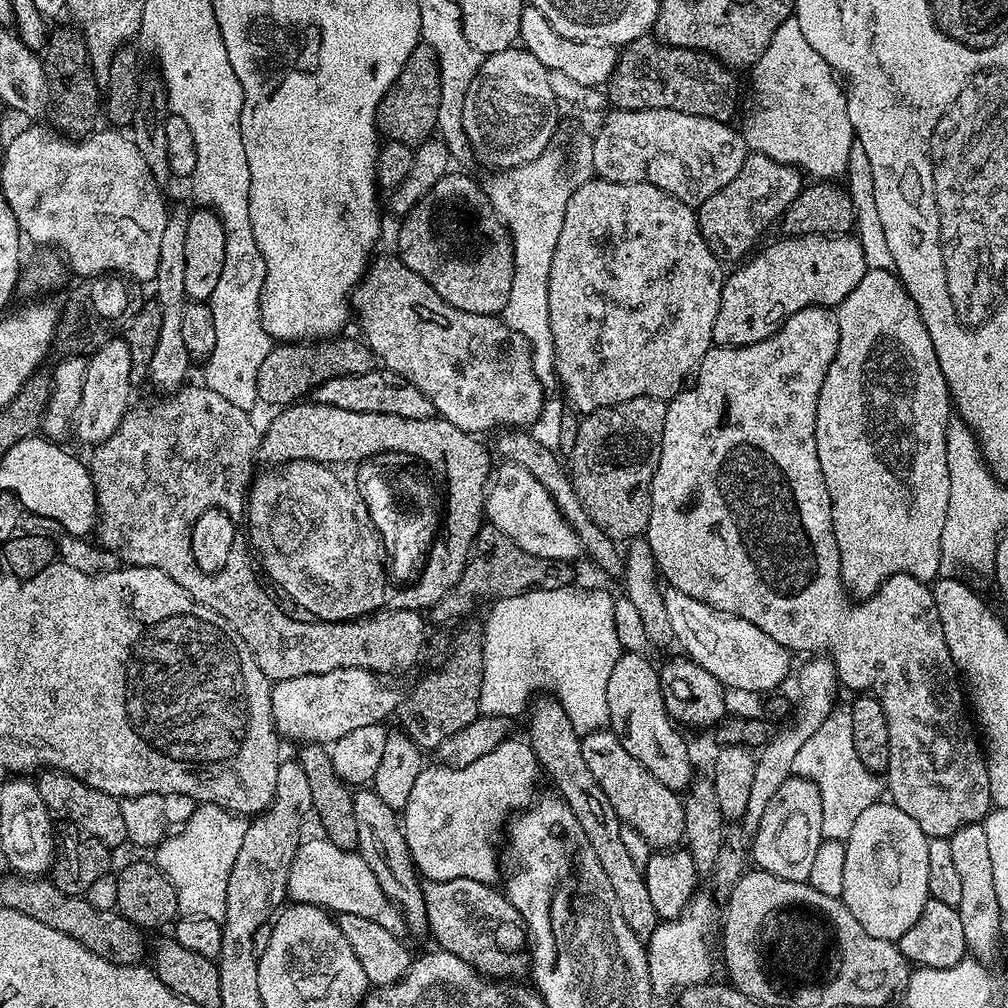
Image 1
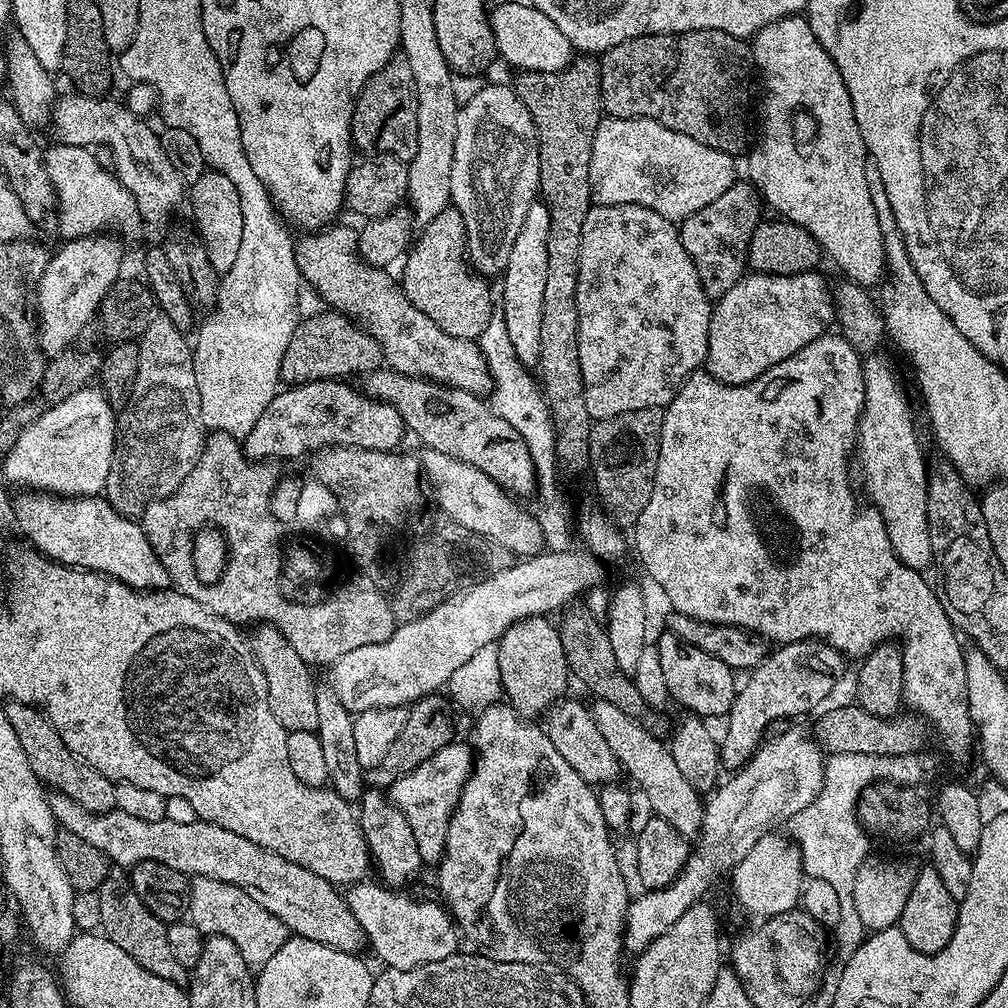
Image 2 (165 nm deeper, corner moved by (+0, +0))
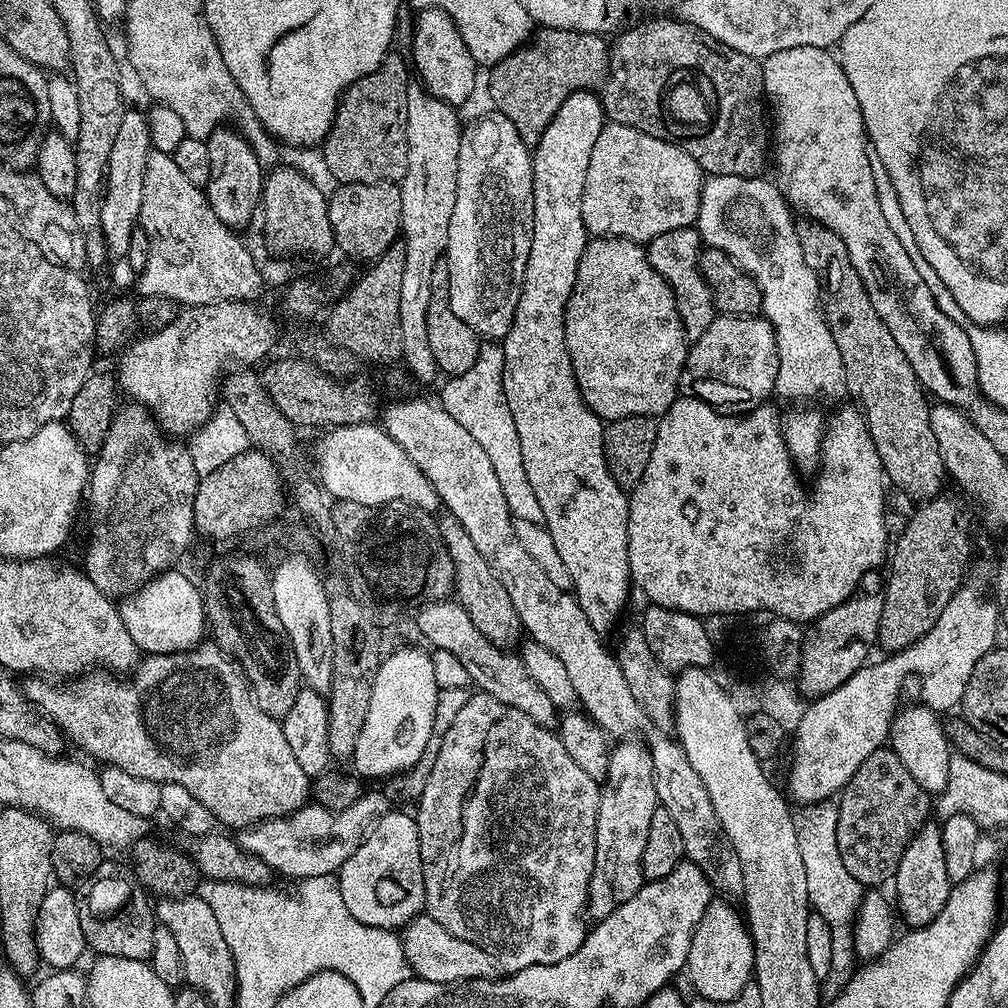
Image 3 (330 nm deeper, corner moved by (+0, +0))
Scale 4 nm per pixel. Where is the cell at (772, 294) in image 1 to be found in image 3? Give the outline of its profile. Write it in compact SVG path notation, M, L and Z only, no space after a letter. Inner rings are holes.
M717 315L702 338L691 341L680 375L680 392L696 396L725 414L753 412L776 390L778 346L776 331L763 315Z

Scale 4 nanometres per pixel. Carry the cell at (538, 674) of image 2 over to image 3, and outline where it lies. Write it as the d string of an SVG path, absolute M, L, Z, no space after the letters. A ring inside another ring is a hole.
M444 514L444 517L441 515L438 523L444 536L448 538L448 546L452 548L452 554L456 559L458 576L454 589L455 599L464 607L466 614L470 614L470 622L474 622L474 626L478 626L478 630L482 630L482 634L486 634L490 642L494 642L499 648L511 649L511 644L522 636L522 627L514 610L514 602L510 602L510 594L506 594L506 586L498 582L498 574L494 574L486 558L478 554L478 546L474 546L470 534L466 534L460 523L450 514Z

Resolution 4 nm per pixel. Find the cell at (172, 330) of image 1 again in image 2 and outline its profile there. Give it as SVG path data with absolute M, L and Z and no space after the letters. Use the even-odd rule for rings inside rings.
M162 314L150 318L150 326L140 333L138 347L140 361L134 386L128 395L126 406L119 409L116 417L116 449L110 474L102 493L108 505L124 516L133 518L143 513L144 507L151 500L162 500L174 494L182 482L194 470L200 460L206 439L206 429L202 422L202 402L198 398L198 382L194 382L194 362L192 361L193 345L185 333L170 318Z

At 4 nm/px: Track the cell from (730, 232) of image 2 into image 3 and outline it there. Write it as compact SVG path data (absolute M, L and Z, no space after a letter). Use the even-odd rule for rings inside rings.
M695 227L666 230L666 234L658 234L658 238L647 241L646 251L650 266L654 266L654 270L658 270L658 274L662 274L662 278L672 287L685 337L689 341L702 338L702 334L706 334L706 326L716 320L718 313L710 286L700 273L700 233Z

